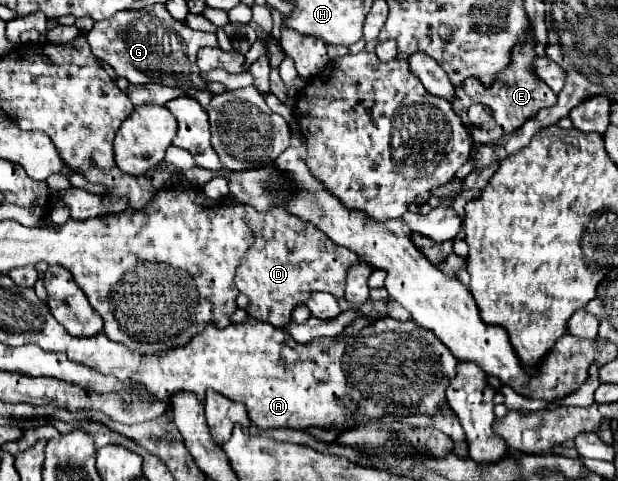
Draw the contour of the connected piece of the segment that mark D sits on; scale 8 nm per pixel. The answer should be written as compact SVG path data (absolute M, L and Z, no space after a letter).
M247 205L245 219L255 235L255 243L247 249L247 259L237 267L235 285L249 297L249 317L275 327L285 327L291 321L291 311L307 301L307 293L319 289L335 295L337 299L343 297L347 269L359 261L355 253L335 245L311 223L289 215L281 207L259 213Z

